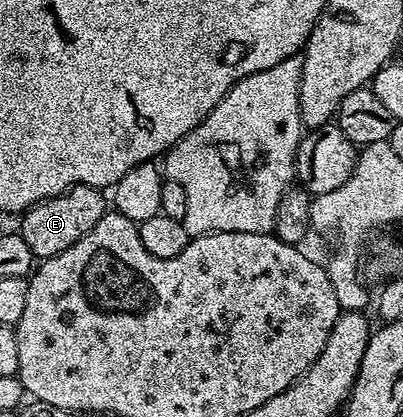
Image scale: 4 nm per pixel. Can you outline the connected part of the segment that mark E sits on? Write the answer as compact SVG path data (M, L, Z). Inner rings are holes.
M71 186L66 192L62 192L53 198L42 200L34 204L23 214L19 215L18 232L22 240L26 240L33 259L43 260L58 256L58 252L66 252L70 244L78 244L102 216L109 213L110 202L103 189L94 186Z

